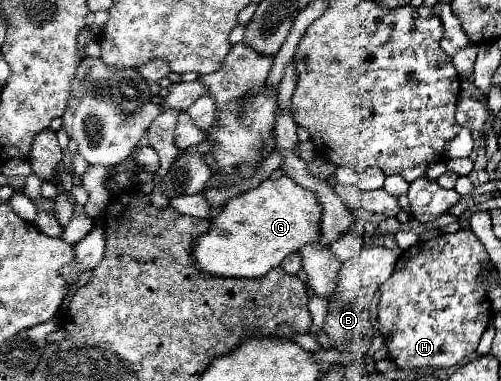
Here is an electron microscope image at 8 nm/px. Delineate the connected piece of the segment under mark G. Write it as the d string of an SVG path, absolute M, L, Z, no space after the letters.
M290 176L264 180L260 186L230 198L224 210L212 218L210 230L194 238L192 266L204 276L260 278L304 244L318 240L320 204L314 192L296 184Z

